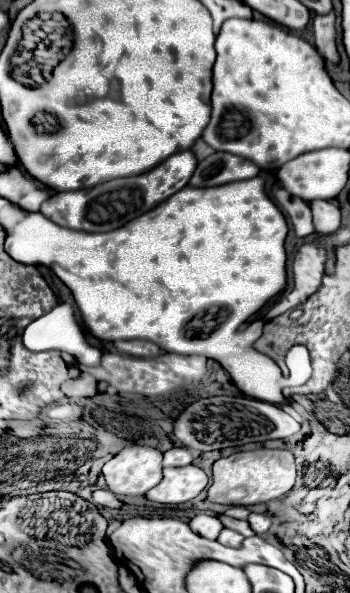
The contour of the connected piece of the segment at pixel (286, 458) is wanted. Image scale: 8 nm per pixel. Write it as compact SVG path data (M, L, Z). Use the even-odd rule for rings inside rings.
M249 450L249 452L235 452L227 458L219 458L213 464L213 484L207 492L209 502L217 504L261 504L275 500L287 494L295 484L295 460L289 450Z

